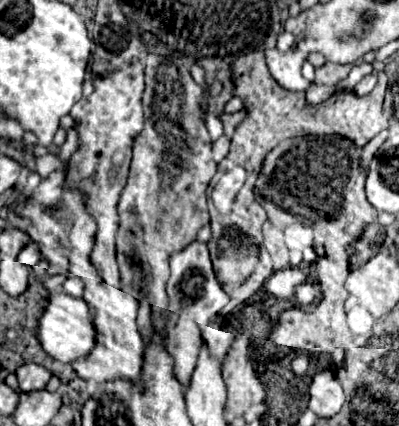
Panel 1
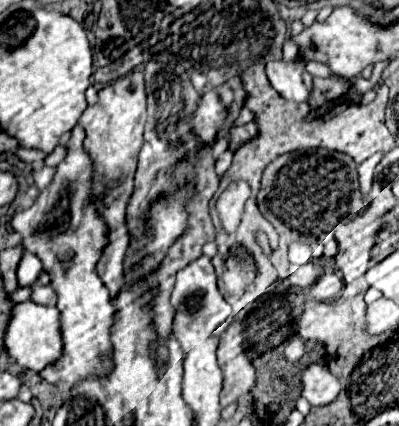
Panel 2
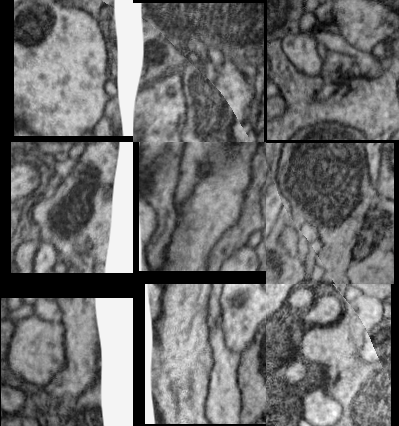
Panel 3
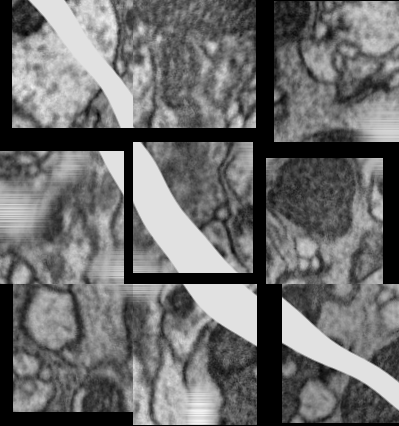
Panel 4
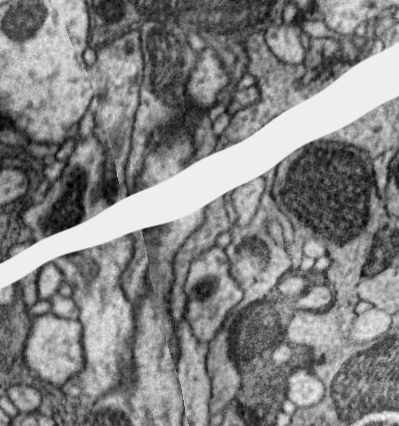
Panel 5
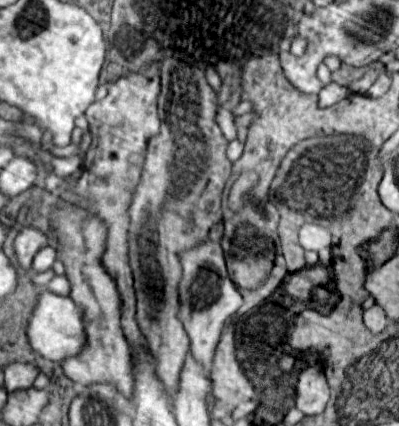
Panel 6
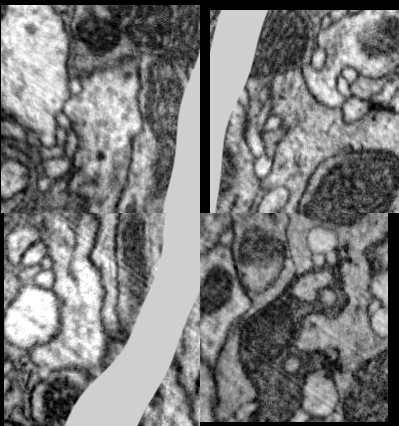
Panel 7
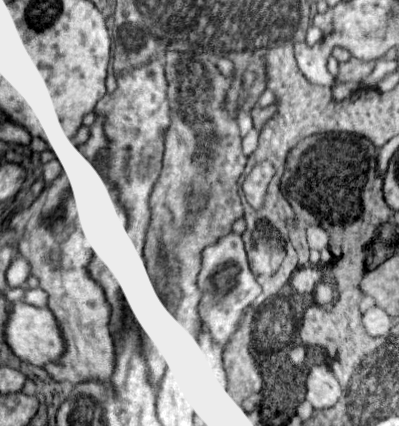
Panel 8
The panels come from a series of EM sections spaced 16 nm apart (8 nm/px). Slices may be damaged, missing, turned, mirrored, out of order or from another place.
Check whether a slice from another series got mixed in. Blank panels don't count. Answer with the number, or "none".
none

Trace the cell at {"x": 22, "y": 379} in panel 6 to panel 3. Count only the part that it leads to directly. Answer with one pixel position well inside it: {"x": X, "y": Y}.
{"x": 12, "y": 401}

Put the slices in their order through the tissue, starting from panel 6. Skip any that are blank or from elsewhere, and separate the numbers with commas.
6, 7, 1, 8, 4, 2, 5, 3

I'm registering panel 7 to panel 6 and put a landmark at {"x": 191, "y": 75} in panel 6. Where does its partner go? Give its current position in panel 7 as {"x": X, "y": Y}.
{"x": 172, "y": 73}

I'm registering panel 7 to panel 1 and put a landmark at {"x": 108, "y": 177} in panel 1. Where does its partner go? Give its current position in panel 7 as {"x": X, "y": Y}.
{"x": 110, "y": 179}

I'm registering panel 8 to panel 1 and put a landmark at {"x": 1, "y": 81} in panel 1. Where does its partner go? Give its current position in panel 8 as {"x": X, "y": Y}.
{"x": 5, "y": 89}

